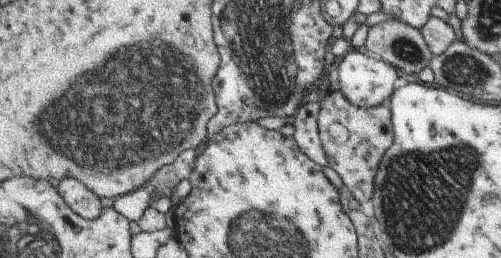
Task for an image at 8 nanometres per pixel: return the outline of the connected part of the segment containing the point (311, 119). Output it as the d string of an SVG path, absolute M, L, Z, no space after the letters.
M321 101L305 102L292 119L294 127L293 138L301 151L309 156L310 160L316 162L321 167L328 166L328 159L322 146L322 139L318 128L321 118Z

